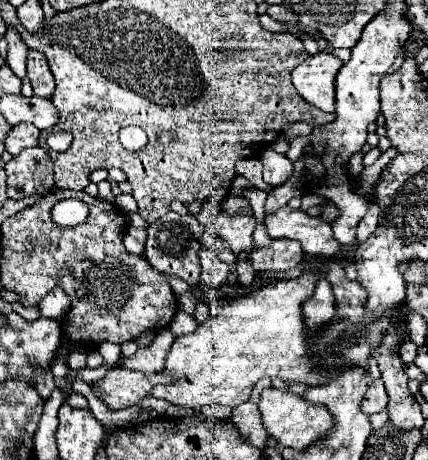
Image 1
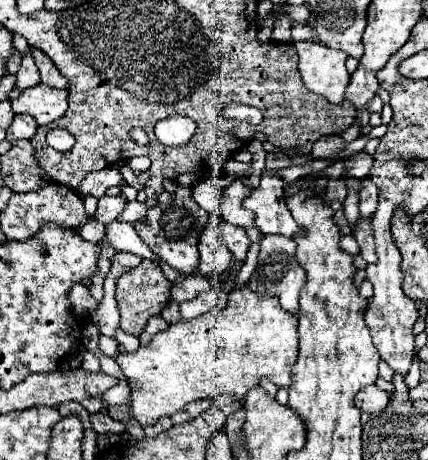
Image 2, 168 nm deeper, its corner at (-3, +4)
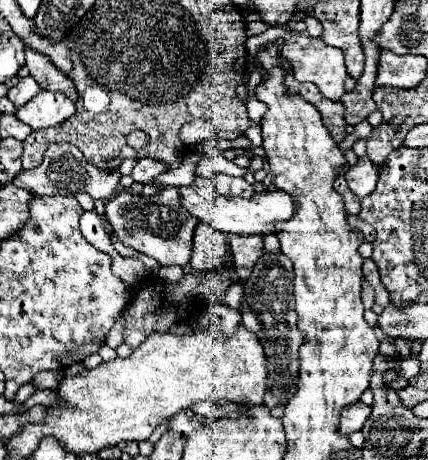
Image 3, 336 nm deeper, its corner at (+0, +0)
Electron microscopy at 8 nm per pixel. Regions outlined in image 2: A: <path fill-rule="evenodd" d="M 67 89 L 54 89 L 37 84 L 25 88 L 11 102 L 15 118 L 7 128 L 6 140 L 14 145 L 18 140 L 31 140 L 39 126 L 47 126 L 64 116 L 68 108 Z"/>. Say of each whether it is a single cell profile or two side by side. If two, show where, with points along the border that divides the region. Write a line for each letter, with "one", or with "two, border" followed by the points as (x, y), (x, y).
A: two, border (15, 115), (28, 114), (38, 126)

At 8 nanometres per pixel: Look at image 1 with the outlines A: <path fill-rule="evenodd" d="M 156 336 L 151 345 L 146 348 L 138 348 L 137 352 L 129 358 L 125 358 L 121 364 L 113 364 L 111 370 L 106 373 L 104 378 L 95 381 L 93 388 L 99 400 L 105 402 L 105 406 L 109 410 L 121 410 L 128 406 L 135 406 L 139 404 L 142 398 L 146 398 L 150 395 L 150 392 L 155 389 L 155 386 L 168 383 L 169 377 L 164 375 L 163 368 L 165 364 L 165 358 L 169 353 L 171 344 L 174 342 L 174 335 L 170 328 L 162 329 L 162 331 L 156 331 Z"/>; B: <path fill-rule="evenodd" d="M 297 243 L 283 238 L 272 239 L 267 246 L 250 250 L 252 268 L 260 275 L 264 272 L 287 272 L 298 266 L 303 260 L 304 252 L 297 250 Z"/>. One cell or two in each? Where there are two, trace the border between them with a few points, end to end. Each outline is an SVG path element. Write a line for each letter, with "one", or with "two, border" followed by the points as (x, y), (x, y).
A: two, border (111, 369), (120, 366), (141, 372), (161, 371)
B: one

